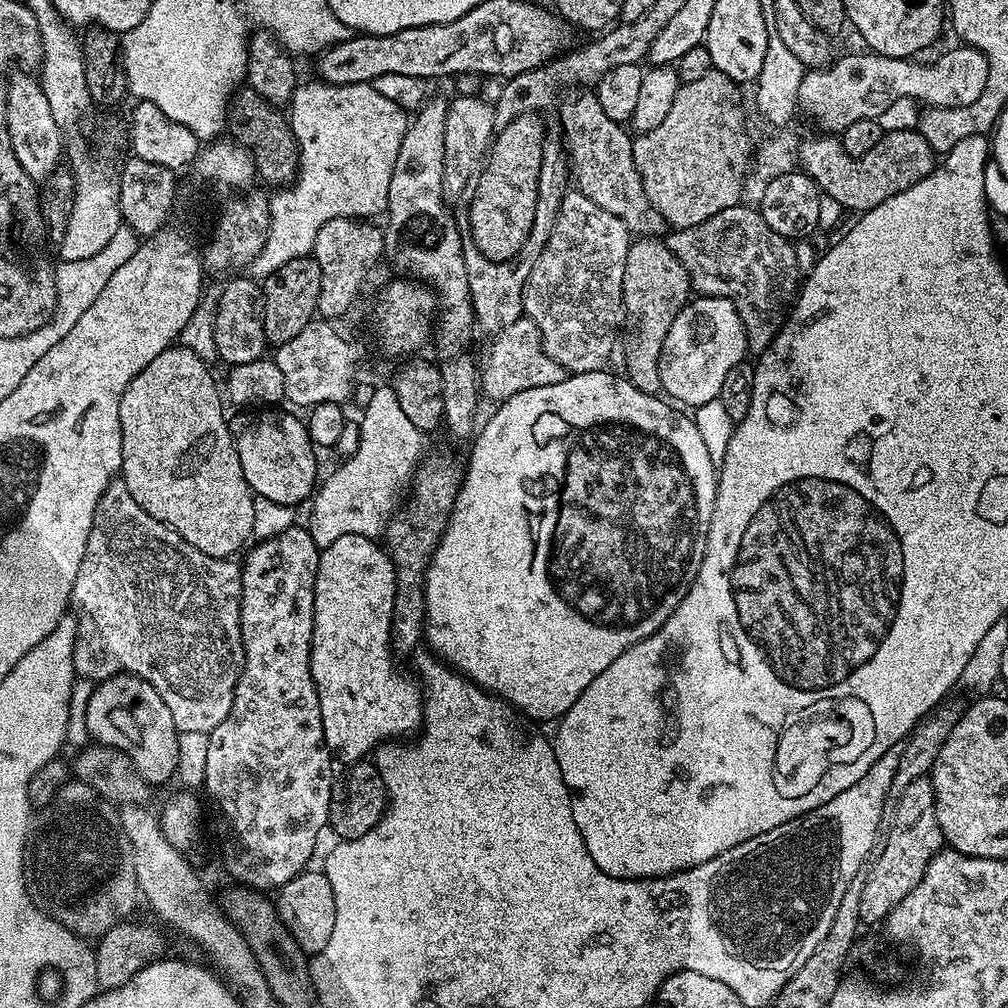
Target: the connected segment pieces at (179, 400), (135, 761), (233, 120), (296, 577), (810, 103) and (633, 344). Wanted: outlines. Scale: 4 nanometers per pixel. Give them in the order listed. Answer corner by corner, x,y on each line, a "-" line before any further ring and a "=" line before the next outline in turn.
173,346
158,354
154,362
147,364
124,387
120,396
122,466
119,475
134,502
150,518
174,529
190,546
202,550
202,554
232,558
253,539
254,493
242,474
233,429
228,429
224,421
225,405
218,391
218,380
208,373
208,368
198,354
183,346
=
112,676
95,685
84,720
93,741
124,753
137,775
149,786
164,784
176,775
178,762
178,733
170,710
152,686
137,676
=
242,86
233,92
231,100
228,101
226,128
231,139
243,144
252,153
256,174
261,181
264,179
268,184
276,184
272,186
284,186
293,179
294,169
298,164
296,140
292,137
291,124
279,107
266,102
252,88
=
293,526
293,527
290,527
290,528
287,528
287,529
286,529
286,530
285,530
285,532
283,532
283,533
282,533
282,534
278,534
278,535
277,535
277,536
276,536
276,537
275,537
275,538
273,538
273,539
272,539
272,540
261,540
261,541
259,541
259,542
256,542
256,543
253,543
253,544
252,544
252,545
251,545
251,547
249,547
249,548
248,548
248,549
247,549
247,552
248,552
248,557
246,557
246,558
245,558
245,560
242,560
242,567
241,567
241,570
240,570
240,647
241,647
241,649
242,649
242,661
243,661
243,660
244,660
244,669
242,669
242,670
241,670
241,672
240,672
240,677
238,677
238,678
236,678
236,677
235,677
235,680
234,680
234,683
235,683
235,686
236,686
236,689
235,689
235,690
234,690
234,694
233,694
233,695
232,695
232,705
231,705
231,706
230,706
230,714
226,714
226,718
225,718
225,719
224,719
224,720
223,720
223,721
222,721
222,722
218,722
218,726
217,726
217,727
216,727
216,728
215,728
215,729
214,729
214,730
213,730
213,732
209,732
209,733
208,733
208,745
207,745
207,746
206,746
206,778
205,778
205,779
204,779
204,787
203,787
203,789
202,789
202,792
203,792
203,795
204,795
204,796
205,796
205,797
206,797
206,800
207,800
207,796
206,796
206,795
208,795
208,800
209,800
209,802
210,802
210,803
212,803
212,804
213,804
213,806
214,806
214,807
216,807
216,812
217,812
217,814
218,814
218,815
220,815
220,824
221,824
221,826
222,826
222,827
224,827
224,828
225,828
225,830
226,830
226,831
228,831
228,833
226,833
226,834
225,834
225,836
224,836
224,845
222,845
222,846
221,846
221,848
220,848
220,856
221,856
221,858
222,858
222,859
224,859
224,868
225,868
225,870
226,870
226,871
228,871
228,872
229,872
229,874
230,874
230,875
232,875
232,876
233,876
233,878
234,878
234,879
236,879
236,880
233,880
233,881
235,881
235,883
236,883
236,884
237,884
237,885
240,885
240,886
243,886
243,887
245,887
245,888
250,888
250,889
253,889
253,890
269,890
269,889
268,889
268,888
272,888
272,889
271,889
271,890
279,890
279,889
280,889
280,888
281,888
281,887
282,887
282,885
284,885
284,884
285,884
285,883
286,883
286,882
290,882
290,878
294,878
294,877
295,877
295,876
296,876
296,875
297,875
297,874
298,874
298,873
299,873
299,872
303,872
303,871
305,871
305,869
307,869
307,868
308,868
308,867
309,867
309,864
308,864
308,859
310,859
310,858
311,858
311,856
312,856
312,851
314,851
314,850
315,850
315,848
316,848
316,839
318,839
318,838
319,838
319,836
320,836
320,831
322,831
322,830
323,830
323,831
325,831
325,829
327,829
327,828
328,828
328,811
329,811
329,810
330,810
330,798
331,798
331,797
332,797
332,785
333,785
333,783
334,783
334,775
333,775
333,776
332,776
332,764
333,764
333,765
334,765
334,760
333,760
333,757
332,757
332,756
331,756
331,755
330,755
330,753
329,753
329,751
328,751
328,749
327,749
327,747
326,747
326,745
325,745
325,742
324,742
324,731
323,731
323,730
322,730
322,718
321,718
321,717
320,717
320,707
319,707
319,706
318,706
318,696
317,696
317,694
316,694
316,687
315,687
315,686
314,686
314,682
313,682
313,681
312,681
312,667
311,667
311,666
310,666
310,658
311,658
311,657
312,657
312,609
311,609
311,607
310,607
310,604
309,604
309,601
308,601
308,600
307,600
307,599
304,599
304,600
300,600
300,587
302,587
302,586
303,586
303,584
304,584
304,587
305,587
305,586
308,586
308,585
311,585
311,583
312,583
312,581
313,581
313,579
314,579
314,574
315,574
315,572
316,572
316,571
317,571
317,570
318,570
318,562
319,562
319,561
320,561
320,554
321,554
321,549
319,549
319,548
317,548
317,547
316,547
316,543
314,543
314,542
313,542
313,540
312,540
312,536
311,536
311,534
309,534
309,532
308,532
308,529
307,529
307,527
304,527
304,526
300,526
300,528
299,528
299,526
=
959,46
944,52
933,64
915,64
915,59
899,60
889,56
844,56
833,59
826,68
813,68
805,71
802,86
798,86
799,107
805,108
828,134
843,132
850,122
859,120
876,120
890,102
898,102
898,98
914,98
921,105
929,108
961,108
970,106
970,102
978,102
982,98
982,90
986,90
988,63
976,48
=
644,234
629,243
622,308
627,319
628,316
632,319
632,337
624,352
623,371
627,380
638,390
649,394
661,391
658,362
663,338
678,312
689,302
688,292
690,293
688,272
663,239
655,240
652,234

